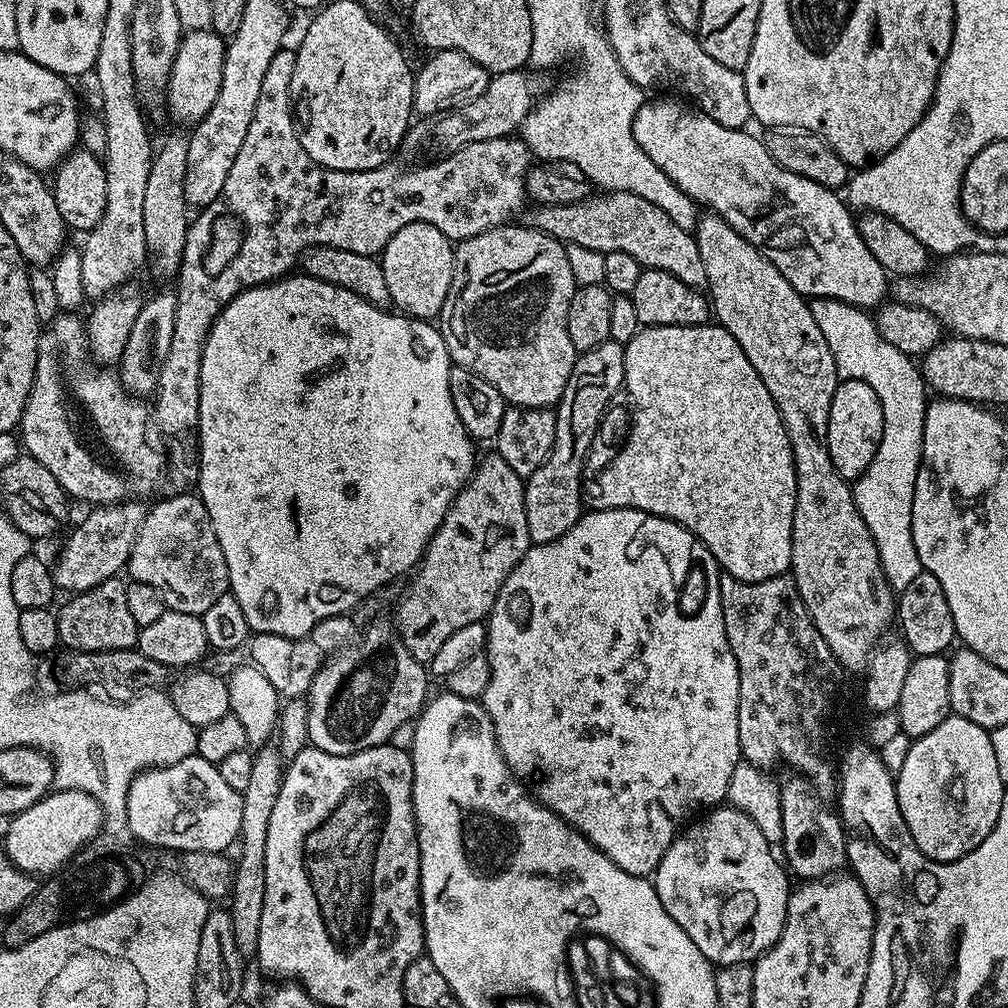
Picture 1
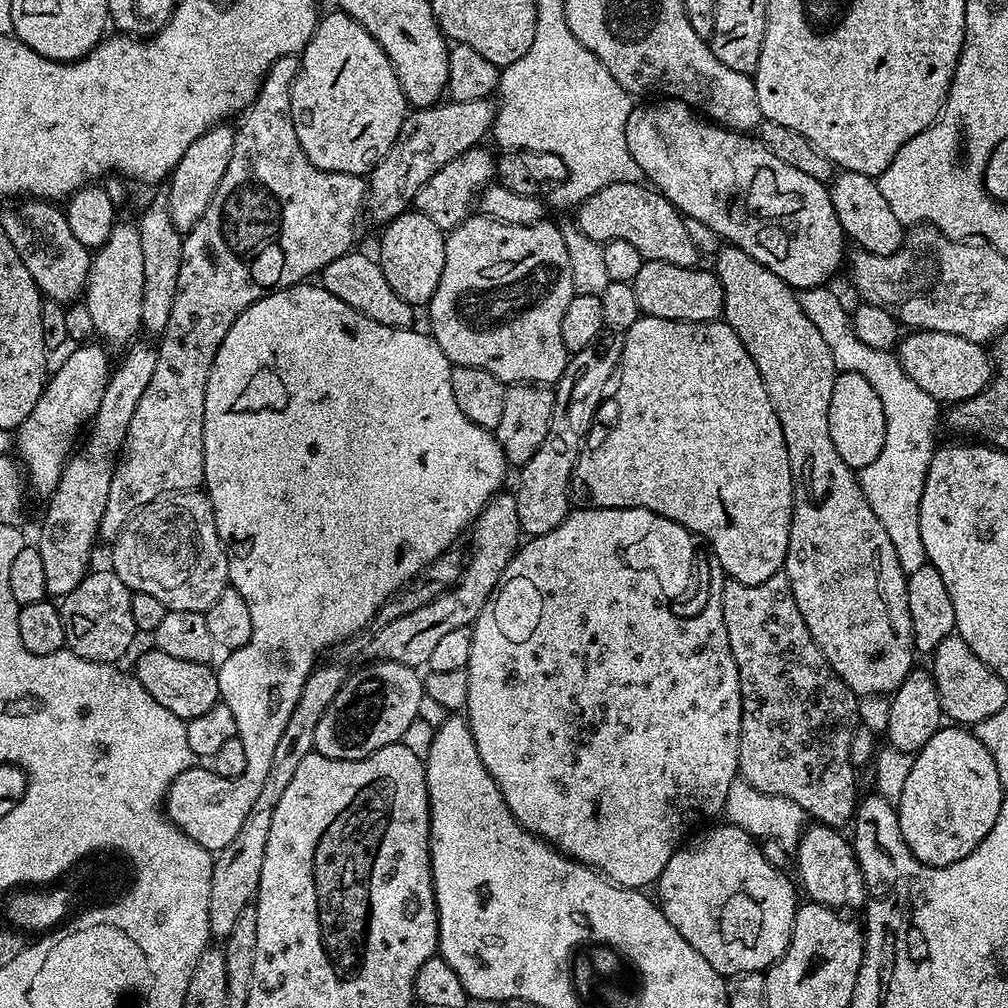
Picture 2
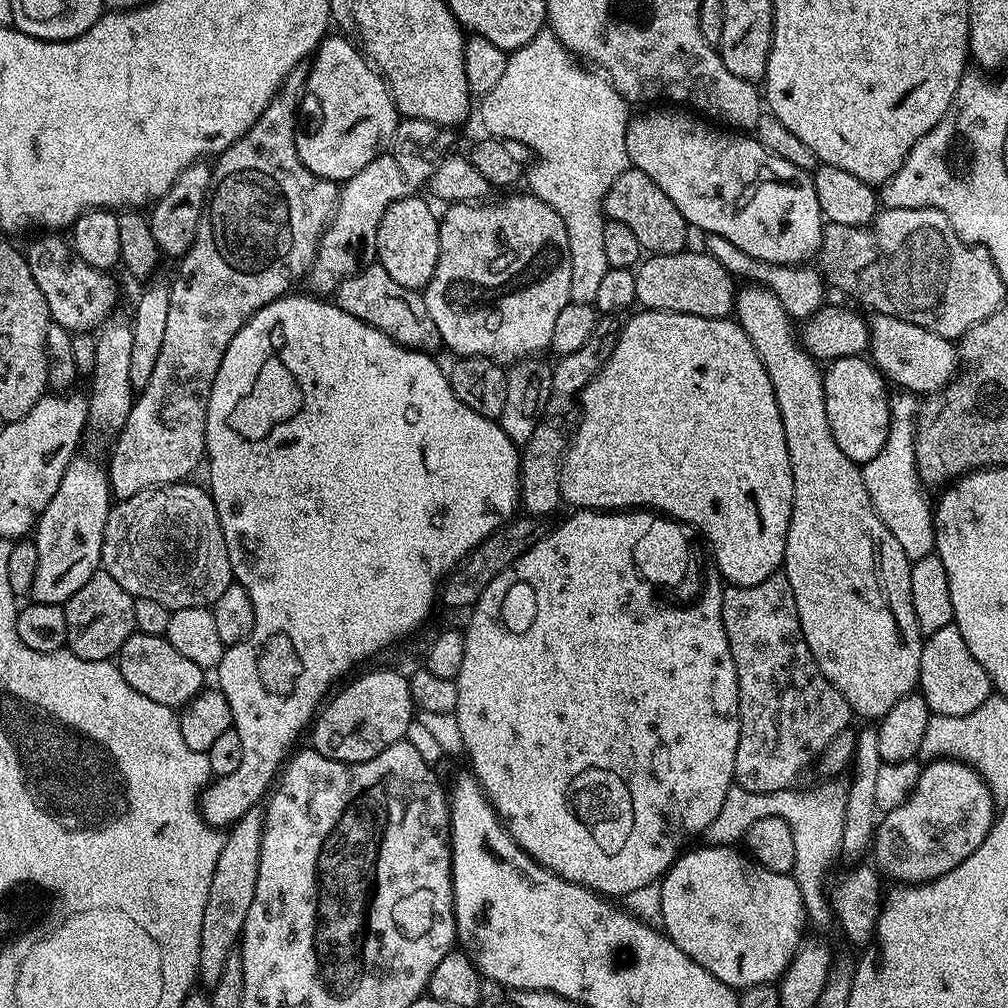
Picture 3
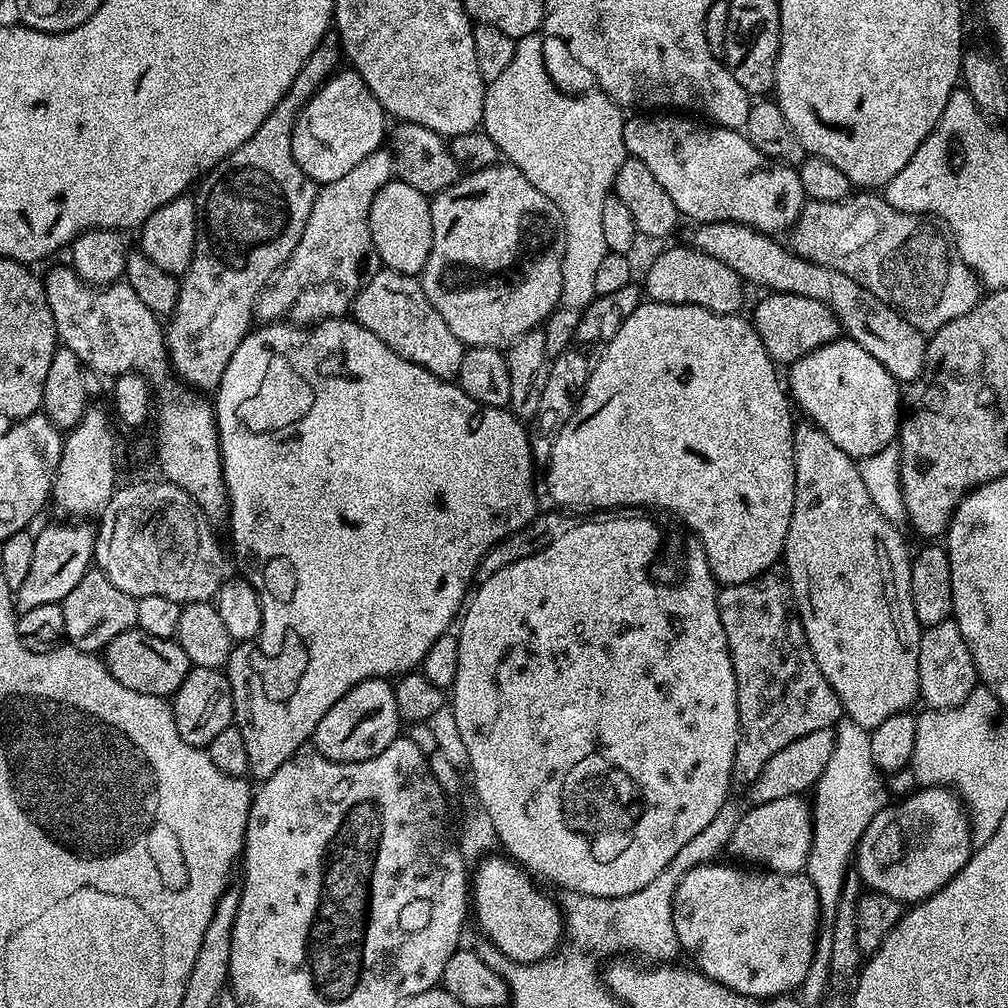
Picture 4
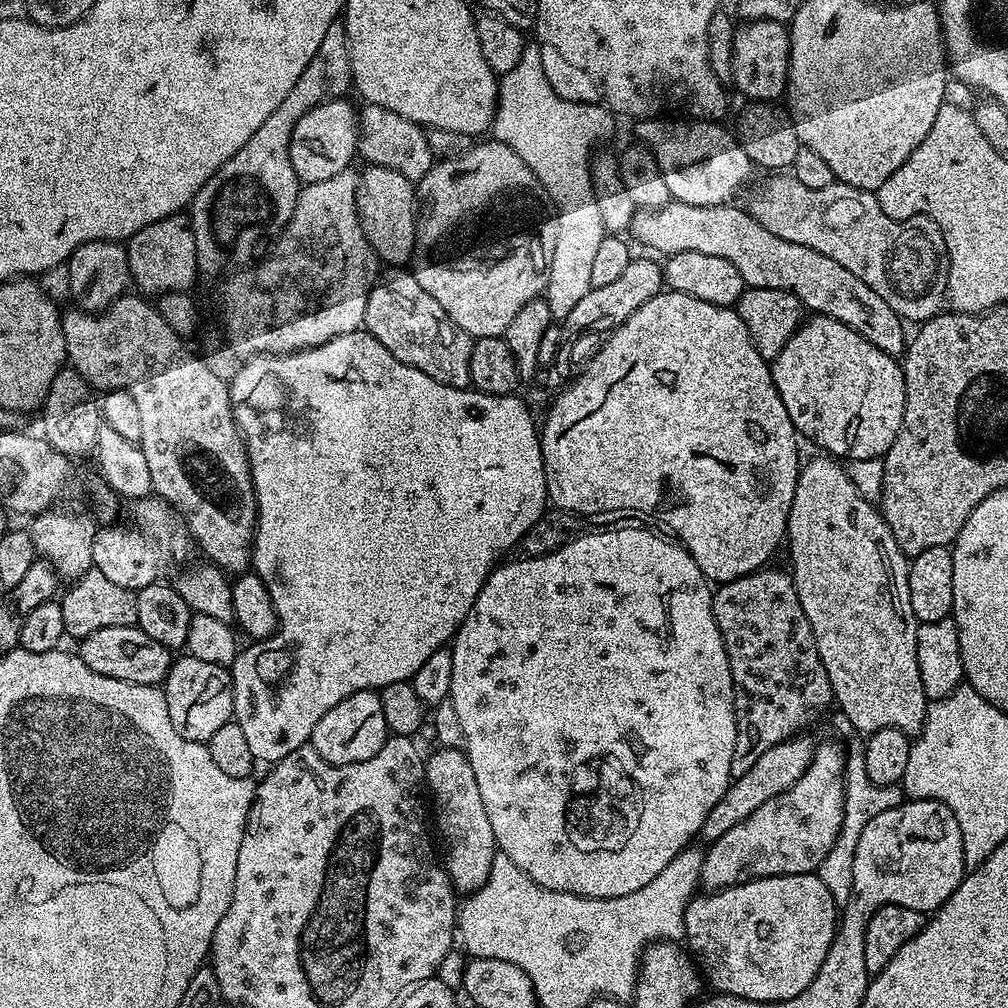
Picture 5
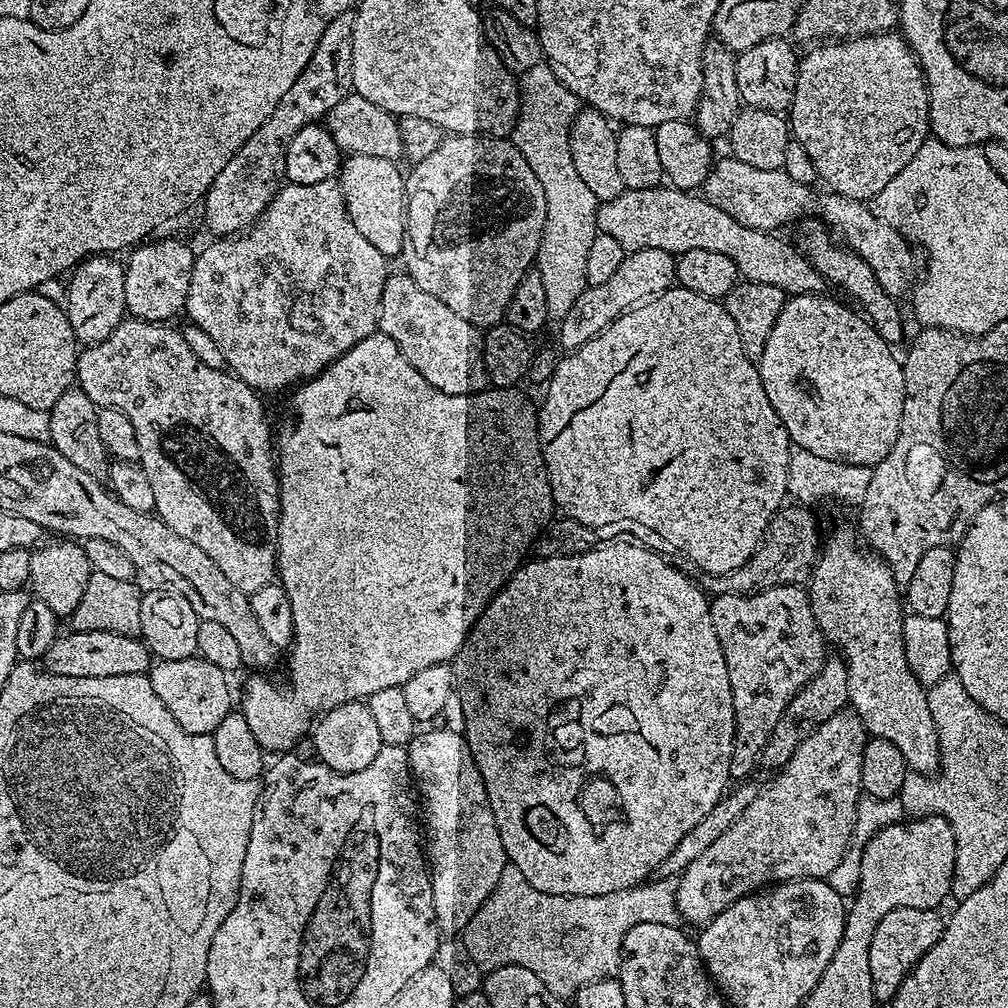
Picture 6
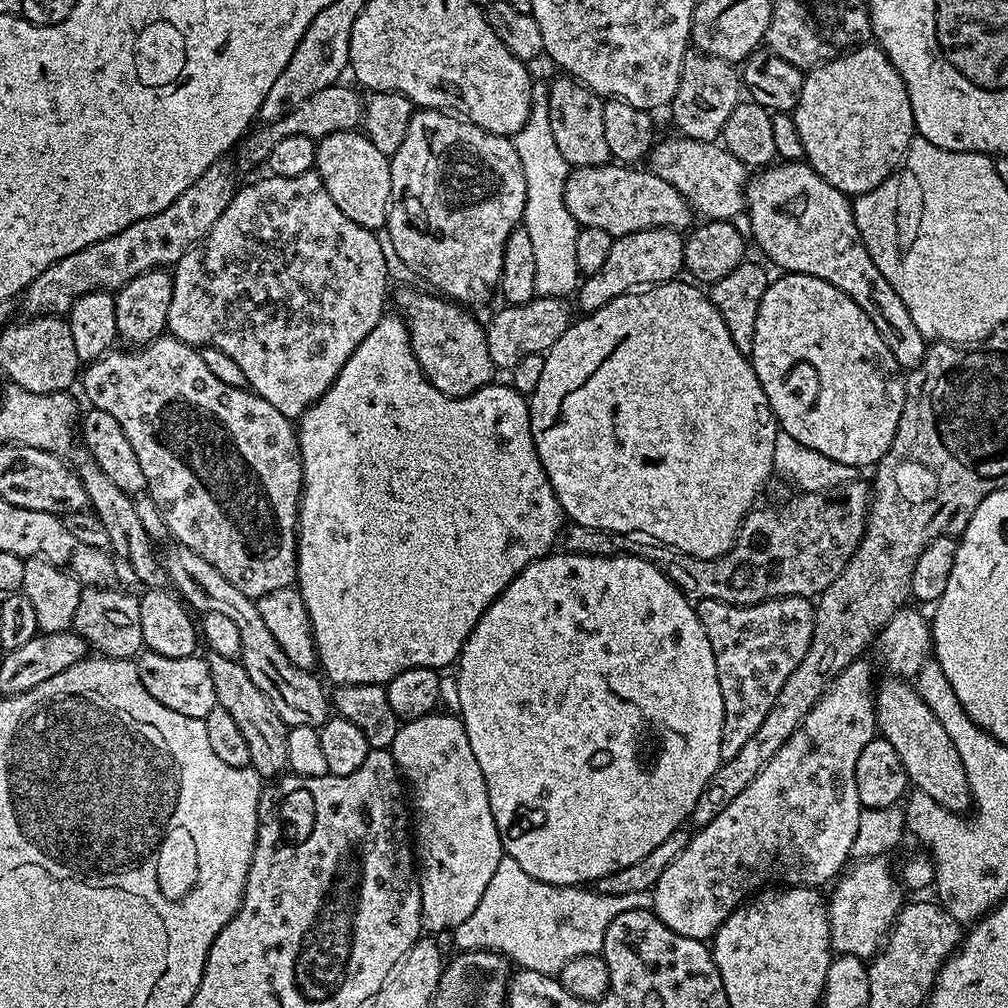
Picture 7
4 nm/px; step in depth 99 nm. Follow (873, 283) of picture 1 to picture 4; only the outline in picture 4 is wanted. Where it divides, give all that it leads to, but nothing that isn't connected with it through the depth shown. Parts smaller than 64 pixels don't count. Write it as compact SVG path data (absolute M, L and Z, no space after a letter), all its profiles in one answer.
M688 114L632 115L636 116L629 115L622 130L628 156L650 166L650 174L654 174L654 178L658 178L662 185L662 190L670 194L670 202L674 202L681 217L689 216L700 224L732 220L736 224L745 224L754 230L769 234L787 233L796 223L806 203L799 171L787 163L772 160L759 152L748 141L743 131L735 128L717 128Z

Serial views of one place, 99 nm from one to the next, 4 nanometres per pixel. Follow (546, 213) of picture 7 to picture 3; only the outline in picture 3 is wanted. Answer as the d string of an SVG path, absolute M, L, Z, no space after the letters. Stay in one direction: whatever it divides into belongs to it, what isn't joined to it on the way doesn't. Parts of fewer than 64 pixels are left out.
M550 30L534 34L526 46L509 55L498 86L479 101L478 112L480 108L480 120L489 137L523 144L535 159L536 156L540 159L527 169L526 184L532 187L531 195L546 202L564 220L570 250L570 294L575 303L592 304L608 269L602 250L602 230L606 223L604 199L610 186L614 186L614 178L630 167L626 154L630 104L603 75L587 72L583 66Z

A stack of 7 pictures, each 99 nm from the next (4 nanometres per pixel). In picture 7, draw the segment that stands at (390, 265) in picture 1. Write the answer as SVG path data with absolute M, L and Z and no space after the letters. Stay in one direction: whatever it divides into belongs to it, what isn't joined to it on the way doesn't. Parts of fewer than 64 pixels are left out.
M363 131L335 132L324 136L316 145L316 166L314 171L322 178L326 194L334 198L334 206L354 218L358 226L380 230L388 223L390 194L389 157L370 142Z

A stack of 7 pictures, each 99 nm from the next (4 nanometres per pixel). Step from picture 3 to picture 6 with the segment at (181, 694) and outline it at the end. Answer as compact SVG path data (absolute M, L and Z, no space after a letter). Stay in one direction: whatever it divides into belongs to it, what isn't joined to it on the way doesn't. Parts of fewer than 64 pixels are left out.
M106 630L69 631L69 636L57 635L42 657L43 667L56 676L94 678L118 674L144 674L150 667L150 653L144 641L126 634L110 634Z

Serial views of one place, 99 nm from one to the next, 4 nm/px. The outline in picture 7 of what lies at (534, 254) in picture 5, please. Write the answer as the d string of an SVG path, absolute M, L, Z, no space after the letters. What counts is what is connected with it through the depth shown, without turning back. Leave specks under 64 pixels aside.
M420 108L420 109L419 109L419 110L416 110L416 111L413 111L413 113L412 113L412 117L411 117L411 118L410 118L410 126L409 126L409 127L408 127L408 129L407 129L407 130L406 130L406 138L402 138L402 146L398 146L398 150L397 150L397 151L396 151L396 152L393 152L393 153L391 153L391 156L390 156L390 159L389 159L389 162L388 162L388 165L389 165L389 166L390 166L390 194L391 194L391 195L392 195L392 202L391 202L391 204L389 204L389 205L388 205L388 223L387 223L387 225L386 225L386 233L387 233L387 232L388 232L388 240L389 240L389 241L388 241L388 240L387 240L387 243L388 243L388 244L389 244L389 245L390 245L390 248L391 248L391 244L390 244L390 243L392 243L392 248L393 248L393 250L394 250L394 251L396 251L396 256L397 256L397 258L398 258L398 259L400 259L400 260L401 260L401 262L402 262L402 263L404 263L404 264L405 264L405 266L406 266L406 267L408 267L408 268L409 268L409 270L410 270L410 271L412 271L412 272L413 272L413 274L414 274L414 275L416 275L416 276L421 276L421 278L422 278L422 279L424 279L424 280L425 280L425 282L426 282L426 283L428 283L428 284L433 284L433 286L432 286L432 285L428 285L428 286L431 286L431 287L432 287L432 288L433 288L433 289L435 289L435 291L436 291L436 292L437 292L437 293L439 293L439 295L440 295L440 296L441 296L441 297L444 297L444 298L447 298L447 299L449 299L449 300L451 300L451 301L453 301L453 302L459 302L459 303L460 303L460 304L461 304L461 305L464 305L464 306L472 306L472 305L468 305L468 304L480 304L480 303L482 303L482 302L483 302L483 300L488 300L488 299L490 299L490 298L491 298L491 296L492 296L492 292L493 292L493 296L494 296L494 293L495 293L495 292L496 292L496 291L497 291L497 289L499 289L499 286L500 286L500 275L501 275L501 274L502 274L502 262L503 262L503 261L504 261L504 251L505 251L505 250L506 250L506 246L507 246L507 245L508 245L508 240L509 240L509 239L510 239L510 238L511 238L511 237L512 237L512 231L514 231L514 230L515 230L515 228L518 228L518 227L521 227L521 224L522 224L522 221L523 221L523 218L524 218L524 207L525 207L525 206L526 206L526 174L525 174L525 173L524 173L524 171L523 171L523 170L522 170L522 162L518 162L518 150L517 150L517 149L516 149L516 146L515 146L515 143L513 143L513 141L512 141L512 140L511 140L511 139L509 139L509 137L507 137L507 136L499 136L499 135L498 135L498 134L490 134L490 133L489 133L489 132L487 132L487 131L486 131L486 130L482 130L482 129L481 129L481 128L479 128L479 127L478 127L478 125L476 125L476 124L471 124L471 122L470 122L470 121L469 121L469 120L466 120L466 119L463 119L463 118L461 118L461 117L460 117L460 116L459 116L459 115L456 115L456 114L449 114L449 113L448 113L448 112L447 112L447 111L444 111L444 110L441 110L441 109L438 109L438 108Z

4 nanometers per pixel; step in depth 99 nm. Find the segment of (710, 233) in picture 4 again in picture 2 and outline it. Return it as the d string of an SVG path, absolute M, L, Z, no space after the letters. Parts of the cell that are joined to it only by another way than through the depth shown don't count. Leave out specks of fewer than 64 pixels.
M909 331L898 345L898 357L902 370L906 370L930 398L948 406L974 398L974 394L981 392L994 375L992 358L985 345L958 338L958 334Z

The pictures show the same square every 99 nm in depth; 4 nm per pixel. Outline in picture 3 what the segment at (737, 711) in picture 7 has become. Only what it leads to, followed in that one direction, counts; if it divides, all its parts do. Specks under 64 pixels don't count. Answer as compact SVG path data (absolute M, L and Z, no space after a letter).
M781 570L770 574L754 586L728 586L720 593L722 626L734 658L738 674L738 754L734 754L734 780L737 785L754 794L770 794L778 790L796 788L800 775L815 765L826 746L854 720L851 706L838 694L836 687L818 670L802 634L794 590Z

